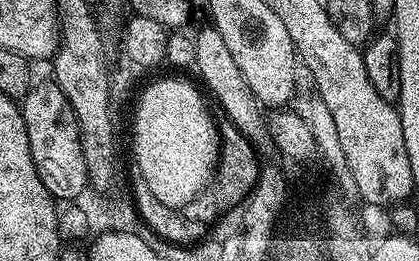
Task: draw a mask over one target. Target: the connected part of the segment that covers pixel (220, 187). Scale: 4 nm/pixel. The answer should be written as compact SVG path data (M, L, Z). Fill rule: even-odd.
M221 114L216 117L215 123L219 143L213 178L194 200L187 202L183 210L187 218L195 218L195 222L203 222L207 226L212 225L212 220L219 219L224 212L241 208L253 192L263 167L263 161L257 157L260 156L259 149L239 130L239 126L235 126L235 122L231 122L231 118Z

